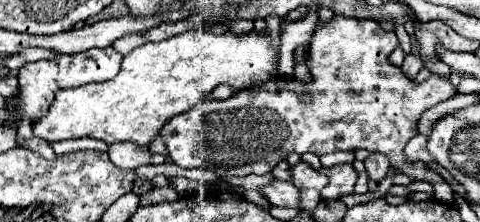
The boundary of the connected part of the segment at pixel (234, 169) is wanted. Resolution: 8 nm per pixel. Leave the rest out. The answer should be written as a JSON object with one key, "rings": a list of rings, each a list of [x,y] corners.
{"rings":[[[333,16],[327,24],[319,26],[313,34],[313,42],[309,48],[307,68],[313,76],[311,82],[303,84],[297,80],[283,80],[273,78],[263,86],[247,88],[235,92],[227,100],[211,100],[205,98],[199,106],[171,118],[161,130],[161,138],[169,150],[171,160],[181,168],[203,168],[211,170],[219,176],[247,176],[247,174],[267,174],[271,172],[281,160],[285,160],[291,152],[305,154],[313,152],[317,156],[335,150],[357,150],[365,148],[369,152],[379,150],[389,156],[391,166],[399,168],[403,174],[415,180],[427,180],[435,186],[435,200],[451,204],[453,192],[451,186],[435,172],[427,170],[423,162],[407,162],[403,158],[405,144],[417,134],[417,120],[419,116],[453,96],[457,96],[455,86],[449,78],[431,74],[421,84],[409,80],[401,68],[391,66],[387,54],[397,48],[395,32],[383,30],[373,20],[357,20],[347,16]]]}

